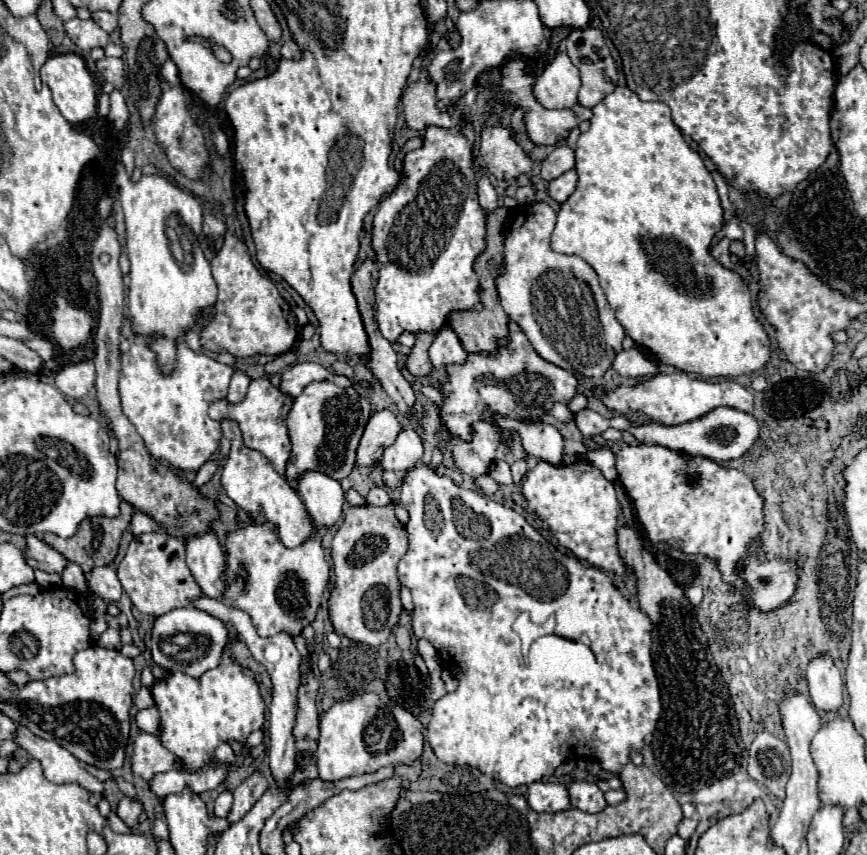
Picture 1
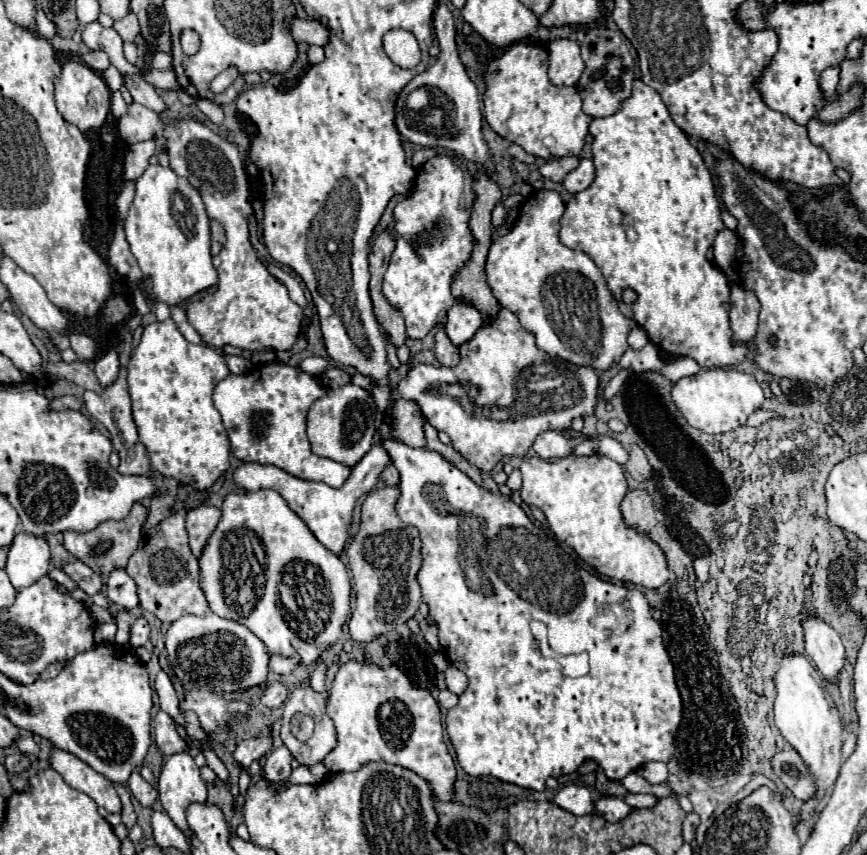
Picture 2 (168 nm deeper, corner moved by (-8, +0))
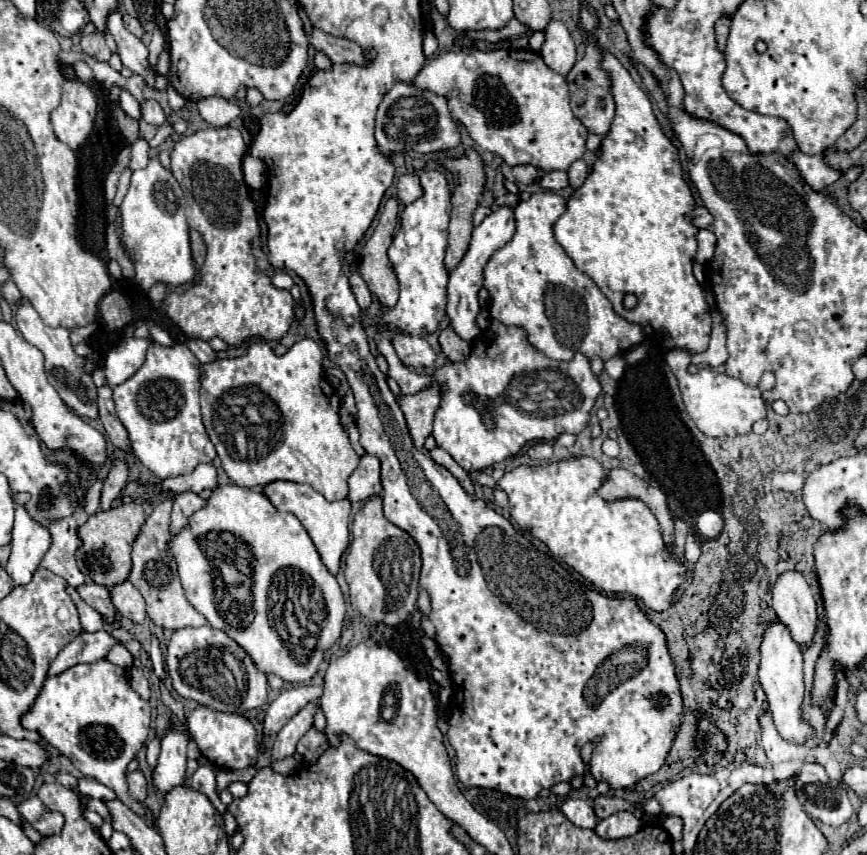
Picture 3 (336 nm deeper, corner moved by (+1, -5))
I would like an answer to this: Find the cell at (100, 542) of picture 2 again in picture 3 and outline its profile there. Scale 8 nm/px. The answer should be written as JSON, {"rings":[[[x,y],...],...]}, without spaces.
{"rings":[[[121,503],[111,507],[109,511],[99,511],[91,515],[81,527],[79,527],[79,539],[81,547],[75,553],[75,561],[83,575],[91,577],[95,583],[113,587],[117,583],[123,583],[131,569],[131,545],[145,521],[145,513],[141,503]]]}

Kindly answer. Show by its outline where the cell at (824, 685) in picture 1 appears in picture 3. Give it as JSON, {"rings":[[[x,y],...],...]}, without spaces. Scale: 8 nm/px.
{"rings":[[[797,571],[779,575],[773,587],[773,609],[779,621],[791,629],[791,637],[801,649],[813,645],[813,637],[819,625],[817,603],[803,575]]]}

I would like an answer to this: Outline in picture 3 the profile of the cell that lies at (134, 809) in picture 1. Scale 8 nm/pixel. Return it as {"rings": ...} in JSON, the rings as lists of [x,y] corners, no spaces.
{"rings":[[[141,771],[129,773],[129,775],[127,775],[127,783],[129,783],[129,793],[131,793],[137,801],[145,801],[145,797],[147,797],[147,781],[145,781],[143,773],[141,773]]]}

